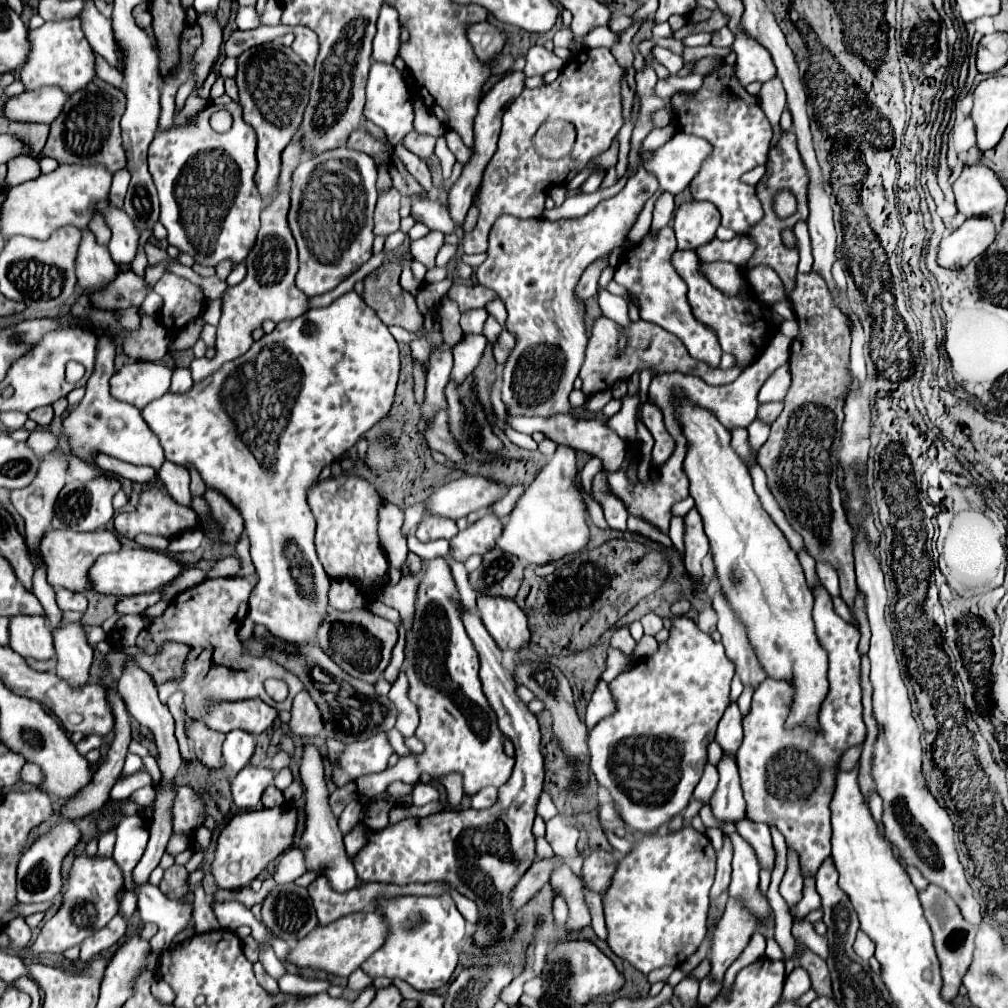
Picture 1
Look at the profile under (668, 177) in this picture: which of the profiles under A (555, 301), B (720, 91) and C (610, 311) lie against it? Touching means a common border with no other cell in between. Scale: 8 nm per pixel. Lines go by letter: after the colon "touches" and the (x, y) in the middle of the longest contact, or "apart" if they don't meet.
A: touches (652, 174)
B: touches (703, 139)
C: apart

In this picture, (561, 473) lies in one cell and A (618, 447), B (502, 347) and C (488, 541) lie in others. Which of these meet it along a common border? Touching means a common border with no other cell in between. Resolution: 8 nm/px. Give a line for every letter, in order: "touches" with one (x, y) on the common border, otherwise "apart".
A: touches (568, 446)
B: apart
C: touches (500, 533)

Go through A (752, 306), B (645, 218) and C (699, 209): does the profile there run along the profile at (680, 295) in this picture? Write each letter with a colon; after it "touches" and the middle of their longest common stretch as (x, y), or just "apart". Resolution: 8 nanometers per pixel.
A: touches (689, 304)
B: touches (641, 240)
C: touches (674, 236)

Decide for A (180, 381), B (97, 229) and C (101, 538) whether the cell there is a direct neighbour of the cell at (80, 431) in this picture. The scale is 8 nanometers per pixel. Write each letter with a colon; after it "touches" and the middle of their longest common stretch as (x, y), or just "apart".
A: apart
B: apart
C: apart

